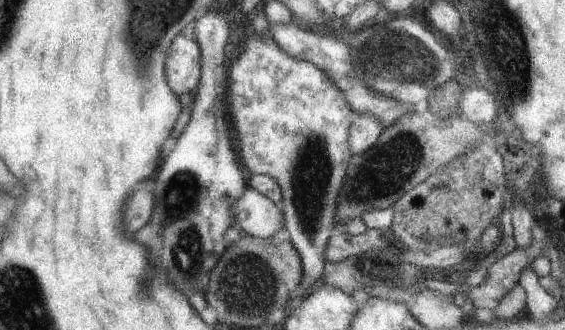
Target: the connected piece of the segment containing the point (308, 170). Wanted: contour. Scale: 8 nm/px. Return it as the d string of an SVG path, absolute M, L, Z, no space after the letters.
M240 28L237 30L234 30L233 33L231 33L230 40L234 43L235 48L237 48L237 52L235 52L235 60L233 62L227 62L229 66L226 66L225 69L225 94L223 94L223 98L221 98L221 102L223 102L223 106L225 106L225 114L227 114L227 120L229 120L230 125L230 132L232 136L233 145L235 146L235 152L237 154L237 157L239 158L240 166L243 166L247 172L251 175L255 174L263 174L263 176L269 176L269 178L273 178L275 182L277 183L277 186L279 186L279 190L281 190L281 200L279 200L277 204L277 208L281 210L281 214L283 214L283 236L288 239L288 241L293 245L293 248L297 251L297 254L299 254L300 263L301 263L301 282L299 282L298 286L293 289L293 292L291 294L291 304L287 307L287 309L292 306L294 303L301 300L301 298L305 295L306 290L318 279L321 278L322 274L325 272L325 269L328 267L328 263L325 261L325 243L327 240L329 240L329 237L335 233L336 230L336 223L335 223L335 206L337 206L337 192L341 190L341 178L345 176L345 166L347 166L347 160L349 160L349 148L347 148L347 134L349 130L349 126L351 124L351 121L354 117L354 112L349 108L349 104L347 104L347 100L341 96L341 90L337 88L337 86L333 86L333 82L323 74L322 70L319 70L317 66L313 66L312 62L303 62L303 60L297 60L296 58L293 58L293 56L289 56L289 54L285 54L279 46L277 46L277 42L273 40L273 37L267 36L267 34L261 34L261 32L255 32L255 30L245 30L245 28Z

